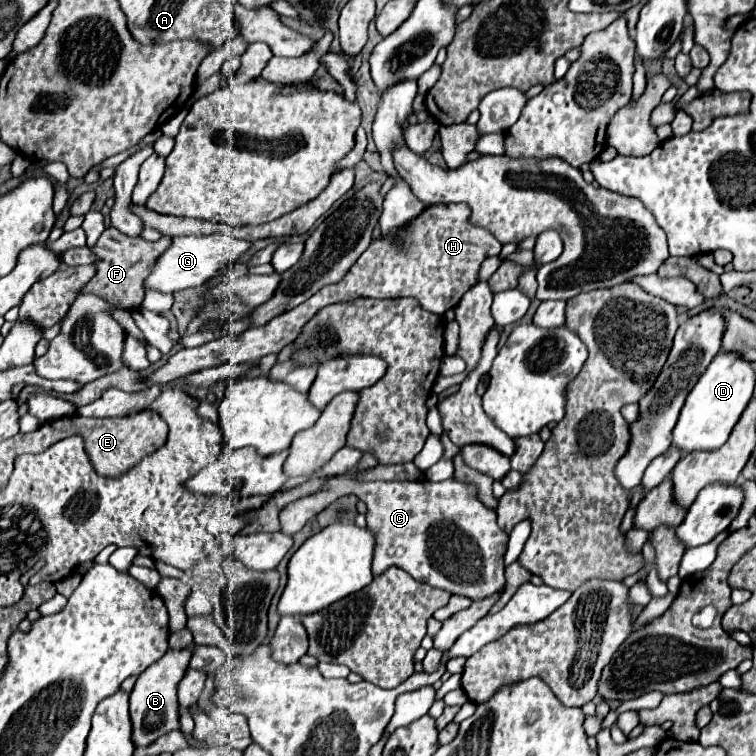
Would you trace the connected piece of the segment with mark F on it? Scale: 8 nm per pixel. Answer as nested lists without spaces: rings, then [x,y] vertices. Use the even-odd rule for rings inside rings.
[[[106,227],[100,239],[96,241],[96,245],[90,247],[90,251],[96,255],[94,261],[96,275],[80,289],[80,293],[98,295],[116,309],[128,309],[128,311],[138,309],[144,301],[144,289],[140,287],[140,279],[148,275],[148,267],[152,265],[152,259],[156,259],[156,255],[160,255],[164,249],[168,249],[168,243],[170,237],[162,237],[160,241],[150,243],[140,237],[132,239],[114,227]]]

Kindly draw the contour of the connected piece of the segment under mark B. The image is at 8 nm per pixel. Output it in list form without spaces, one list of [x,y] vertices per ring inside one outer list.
[[[192,649],[182,651],[166,651],[162,659],[152,663],[144,673],[138,675],[138,681],[130,693],[130,719],[132,719],[132,741],[136,747],[148,747],[158,737],[180,729],[178,723],[178,699],[176,699],[176,685],[184,677],[188,667],[188,659]]]

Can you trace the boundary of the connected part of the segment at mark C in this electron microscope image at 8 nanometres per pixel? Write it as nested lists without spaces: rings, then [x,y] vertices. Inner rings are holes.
[[[364,455],[364,459],[360,461],[360,467],[356,467],[354,471],[328,481],[328,485],[314,495],[308,495],[304,499],[288,503],[280,511],[280,531],[286,535],[294,535],[314,515],[320,513],[320,505],[330,505],[338,497],[354,494],[368,505],[368,513],[366,513],[368,529],[372,531],[374,541],[376,541],[374,559],[372,559],[374,577],[382,575],[388,567],[400,567],[406,573],[410,573],[416,581],[424,581],[424,583],[444,589],[452,595],[466,595],[470,599],[482,599],[484,595],[492,595],[502,589],[502,585],[504,585],[504,553],[506,553],[506,545],[508,545],[508,535],[504,531],[500,531],[500,527],[496,523],[496,511],[486,507],[482,501],[478,501],[474,485],[466,485],[466,483],[460,483],[454,479],[448,479],[442,483],[432,483],[432,481],[360,483],[360,481],[354,481],[354,473],[358,469],[370,469],[374,465],[378,465],[374,455]]]

